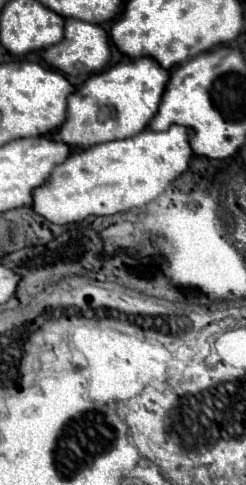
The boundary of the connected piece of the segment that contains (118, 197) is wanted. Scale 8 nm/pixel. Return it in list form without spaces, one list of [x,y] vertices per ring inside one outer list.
[[[172,125],[168,131],[144,129],[136,137],[74,151],[64,165],[52,171],[52,181],[48,181],[48,185],[32,191],[32,209],[50,223],[66,225],[92,215],[114,215],[132,207],[144,207],[188,169],[192,159],[192,135],[194,131],[190,127]]]

